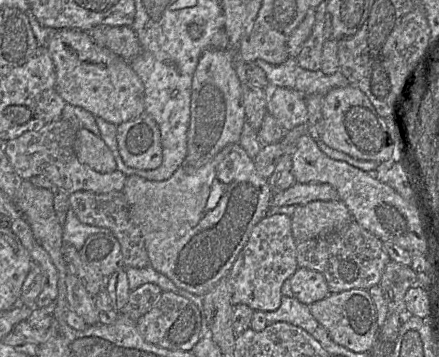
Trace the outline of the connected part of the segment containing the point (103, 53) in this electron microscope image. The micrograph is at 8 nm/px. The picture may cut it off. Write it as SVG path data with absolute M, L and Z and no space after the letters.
M64 28L54 32L46 48L56 73L56 89L66 103L119 125L145 112L145 90L130 63L96 44L87 31Z

